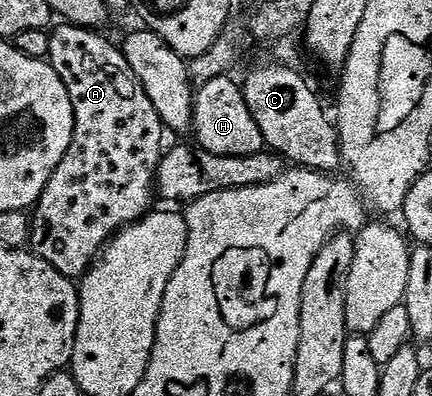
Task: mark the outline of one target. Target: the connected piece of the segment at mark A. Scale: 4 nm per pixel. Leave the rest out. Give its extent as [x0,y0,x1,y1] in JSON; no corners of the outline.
[29,26,165,281]

